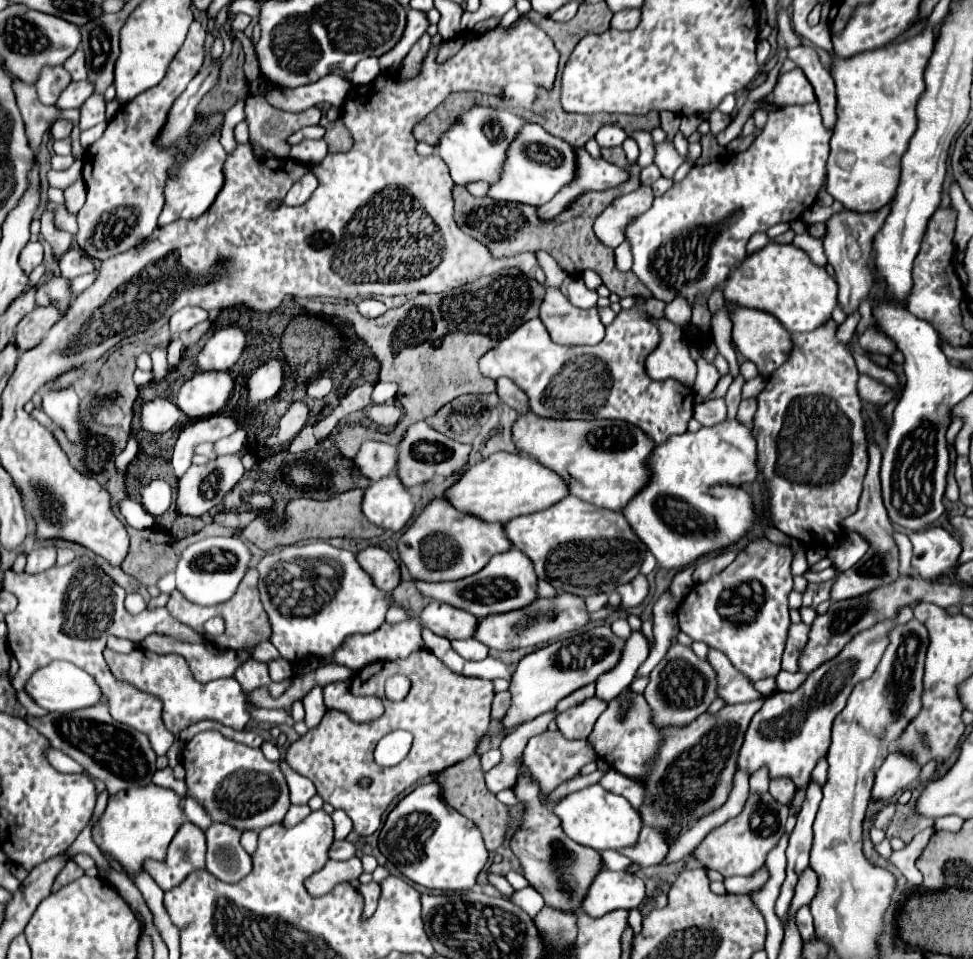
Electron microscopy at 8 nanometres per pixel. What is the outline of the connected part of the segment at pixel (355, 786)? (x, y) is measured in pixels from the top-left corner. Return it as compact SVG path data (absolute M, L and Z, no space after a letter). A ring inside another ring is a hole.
M418 649L414 653L410 653L406 659L398 659L398 661L378 661L372 665L366 665L364 669L356 671L350 683L350 693L352 695L378 695L384 701L384 715L372 723L354 723L344 711L326 711L322 721L310 729L306 733L306 763L288 763L290 769L294 769L296 773L308 777L310 781L314 781L318 795L330 803L334 809L342 809L354 823L354 831L358 835L372 835L380 821L382 821L382 813L386 811L386 807L392 803L394 797L398 797L402 791L406 791L408 787L416 785L420 779L436 775L442 765L454 765L458 761L464 761L472 755L476 755L476 747L480 745L480 741L488 735L490 731L490 703L494 699L494 683L486 681L486 679L478 679L478 677L464 677L458 675L454 671L450 671L432 651L428 649ZM392 675L404 675L410 679L410 691L408 695L394 703L390 699L386 699L384 695L384 681ZM396 729L404 729L410 731L414 735L414 743L412 749L408 753L408 757L396 765L396 767L378 767L374 761L374 747L376 743L396 731ZM362 779L370 779L368 787L362 787L360 781Z

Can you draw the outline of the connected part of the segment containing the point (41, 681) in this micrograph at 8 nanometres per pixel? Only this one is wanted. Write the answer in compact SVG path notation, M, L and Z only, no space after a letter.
M54 661L38 669L28 679L26 691L40 707L44 707L46 711L54 711L54 713L70 713L76 709L94 707L96 703L100 703L100 697L102 697L102 689L98 687L98 683L86 671L78 669L76 665L70 665L68 661Z

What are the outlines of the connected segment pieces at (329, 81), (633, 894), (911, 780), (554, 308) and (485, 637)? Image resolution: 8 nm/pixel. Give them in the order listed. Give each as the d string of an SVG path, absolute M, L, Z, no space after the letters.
M338 75L322 77L316 83L296 87L296 89L270 89L266 93L266 101L282 111L288 113L300 113L308 107L314 107L318 103L329 103L331 106L341 107L350 91L350 83L340 79Z
M604 869L590 885L582 911L592 917L602 917L614 909L636 909L644 897L644 881L638 875Z
M890 753L884 759L882 767L876 771L876 781L872 787L874 803L888 801L904 787L918 783L918 771L920 767L914 763L912 757L902 753Z
M546 289L546 297L540 305L540 319L552 341L560 345L596 345L604 339L598 307L588 311L578 309L556 289Z
M558 593L554 599L540 597L532 605L518 609L518 611L484 617L478 623L474 639L482 641L484 645L488 645L492 649L516 649L516 647L530 647L530 645L540 645L540 643L552 641L552 639L560 637L562 633L584 627L586 623L588 623L588 611L584 607L584 599L570 595L570 593Z

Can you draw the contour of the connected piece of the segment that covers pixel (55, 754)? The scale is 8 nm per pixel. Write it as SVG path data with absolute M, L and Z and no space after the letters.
M50 749L48 759L50 759L50 765L62 773L84 773L84 769L78 765L78 761L74 761L72 757L66 757L66 753L60 753L56 749Z

